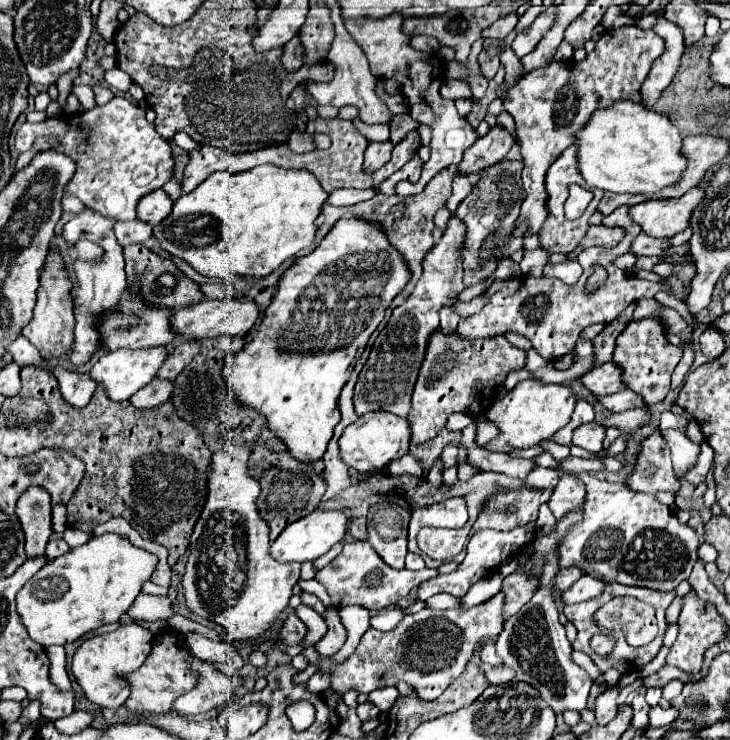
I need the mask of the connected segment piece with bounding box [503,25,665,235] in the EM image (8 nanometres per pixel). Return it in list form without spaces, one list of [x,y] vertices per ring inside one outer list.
[[[637,25],[619,27],[615,31],[605,31],[595,43],[595,49],[587,53],[585,61],[553,61],[545,69],[523,75],[511,89],[503,105],[505,111],[515,119],[521,155],[525,161],[523,187],[527,197],[521,203],[521,215],[517,219],[517,225],[521,221],[527,221],[527,235],[537,233],[547,217],[545,173],[549,165],[559,157],[563,149],[573,145],[573,133],[587,123],[597,107],[605,107],[625,99],[641,103],[641,85],[653,61],[661,57],[663,51],[665,41],[659,39],[653,29],[643,31]]]

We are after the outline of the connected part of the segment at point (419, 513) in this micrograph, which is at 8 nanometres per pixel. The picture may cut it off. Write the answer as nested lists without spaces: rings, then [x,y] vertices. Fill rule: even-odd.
[[[447,499],[429,509],[415,509],[409,521],[409,551],[421,553],[417,547],[417,533],[423,525],[431,527],[463,527],[465,525],[465,501],[463,499]]]

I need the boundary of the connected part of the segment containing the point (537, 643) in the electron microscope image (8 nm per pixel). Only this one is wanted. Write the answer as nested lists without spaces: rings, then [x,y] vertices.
[[[583,509],[577,513],[569,513],[563,521],[557,521],[555,531],[551,535],[541,535],[535,543],[535,549],[545,555],[545,565],[543,565],[543,577],[541,577],[541,587],[535,591],[531,601],[511,619],[505,621],[503,631],[499,633],[495,647],[497,655],[503,659],[507,667],[511,667],[517,673],[517,681],[525,681],[533,685],[543,701],[547,701],[555,713],[563,713],[565,709],[575,709],[581,711],[587,705],[589,689],[595,683],[581,667],[577,667],[571,661],[571,643],[565,637],[565,627],[559,623],[559,613],[557,613],[557,599],[555,599],[555,589],[553,589],[553,579],[559,571],[557,567],[557,541],[567,533],[571,525],[575,525],[583,517]]]

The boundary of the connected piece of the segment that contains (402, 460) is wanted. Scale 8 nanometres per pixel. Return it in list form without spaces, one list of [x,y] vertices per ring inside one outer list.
[[[407,453],[407,457],[399,457],[399,461],[393,461],[389,465],[389,473],[395,477],[401,473],[407,473],[411,477],[423,477],[423,467],[419,465],[419,461],[415,461],[415,457],[411,457],[411,453]]]

